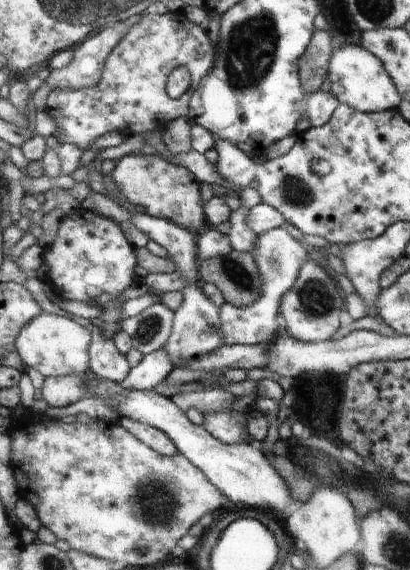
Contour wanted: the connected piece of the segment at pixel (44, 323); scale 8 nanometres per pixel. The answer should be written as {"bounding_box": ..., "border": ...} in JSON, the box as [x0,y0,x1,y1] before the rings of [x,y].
{"bounding_box":[17,312,92,377],"border":[[[42,312],[34,323],[22,331],[22,339],[18,339],[17,351],[22,351],[22,359],[26,359],[25,367],[32,367],[44,377],[88,374],[89,347],[92,333],[72,319],[57,314]]]}

